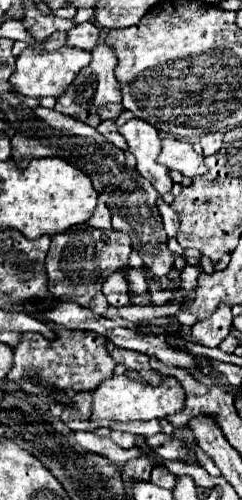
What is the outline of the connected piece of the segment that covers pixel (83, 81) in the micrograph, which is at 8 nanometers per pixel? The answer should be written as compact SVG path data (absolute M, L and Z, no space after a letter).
M102 44L98 48L94 48L92 50L92 62L78 72L76 80L58 98L54 110L96 128L102 122L102 118L98 114L98 108L104 106L104 104L110 104L110 102L122 102L120 84L118 84L118 80L114 76L114 66L116 66L116 56L112 52L112 48L104 48Z

